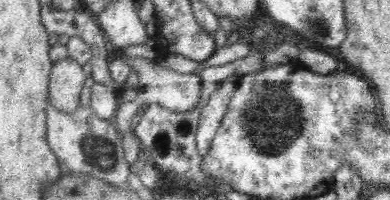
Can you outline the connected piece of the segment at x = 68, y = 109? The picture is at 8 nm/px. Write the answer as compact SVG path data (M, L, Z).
M67 56L52 65L49 79L49 103L62 113L74 113L80 105L80 91L86 75L75 59Z

